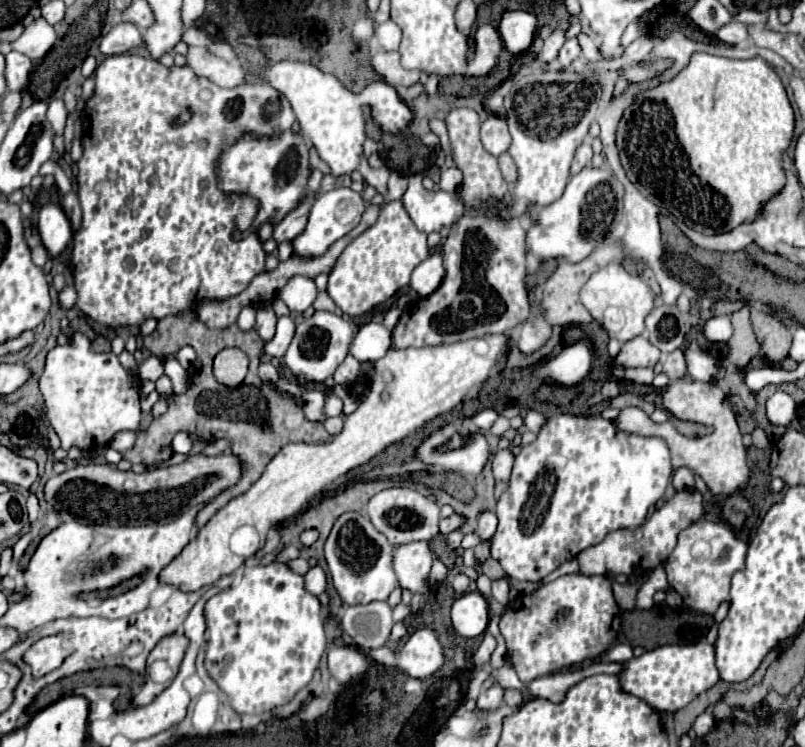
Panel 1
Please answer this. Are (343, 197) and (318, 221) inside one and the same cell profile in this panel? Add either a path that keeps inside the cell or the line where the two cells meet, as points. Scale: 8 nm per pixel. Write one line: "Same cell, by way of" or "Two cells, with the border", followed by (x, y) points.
Same cell, by way of (329, 202)

